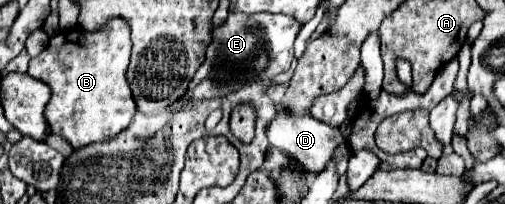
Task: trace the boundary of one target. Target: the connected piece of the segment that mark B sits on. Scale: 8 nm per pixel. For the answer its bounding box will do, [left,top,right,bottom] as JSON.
[29,19,137,149]

